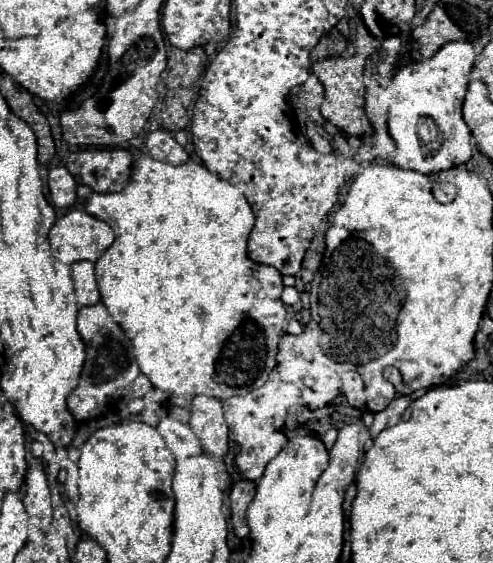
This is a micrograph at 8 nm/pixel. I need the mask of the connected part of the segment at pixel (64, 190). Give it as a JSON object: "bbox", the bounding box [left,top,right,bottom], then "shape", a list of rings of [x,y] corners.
{"bbox":[48,166,74,206],"shape":[[[56,166],[48,174],[48,186],[58,206],[66,206],[74,200],[74,180],[64,166]]]}

